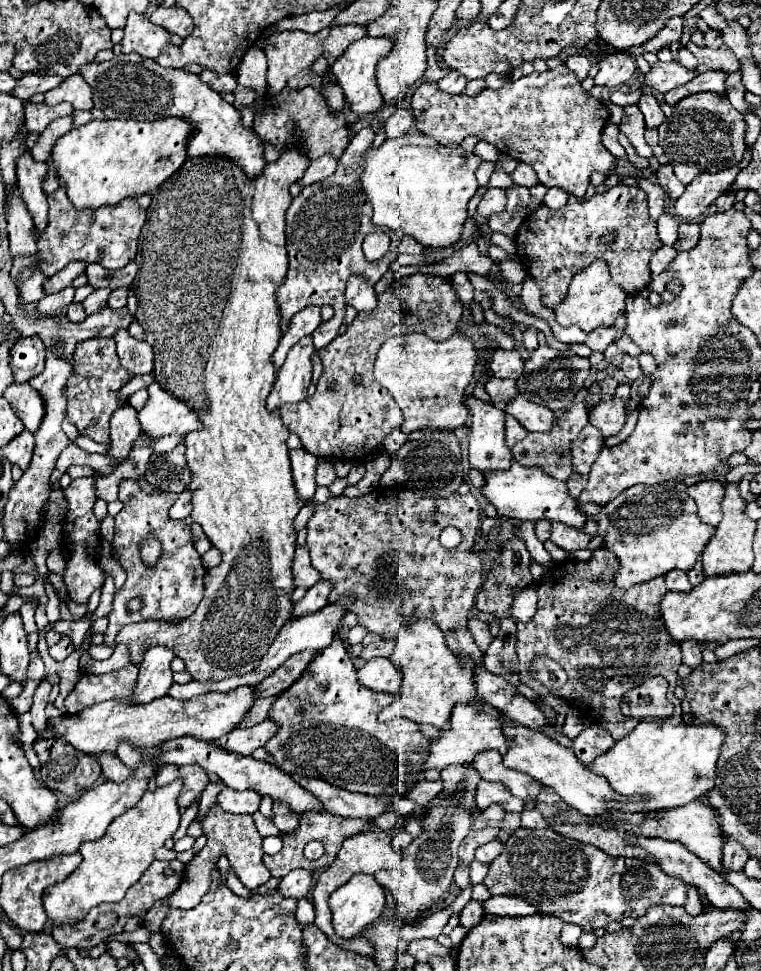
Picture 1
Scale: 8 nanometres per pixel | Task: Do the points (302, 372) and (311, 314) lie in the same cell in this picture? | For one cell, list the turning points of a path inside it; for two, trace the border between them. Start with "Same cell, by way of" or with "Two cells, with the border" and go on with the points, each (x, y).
Two cells, with the border (277, 368), (284, 364), (290, 349), (300, 339), (312, 335)

